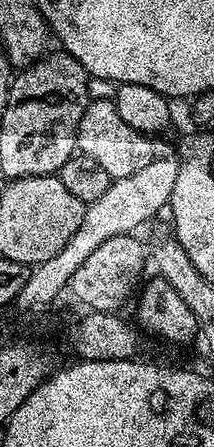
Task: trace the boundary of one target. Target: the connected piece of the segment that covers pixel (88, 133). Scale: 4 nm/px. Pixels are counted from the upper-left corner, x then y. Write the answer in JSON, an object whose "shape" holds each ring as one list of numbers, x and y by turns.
{"shape":[[91,100,82,112,82,120,76,133,76,149,79,153,90,156,106,171,112,179,133,176,158,157,158,150,151,137,126,124,122,116,118,116,118,108,113,100]]}

